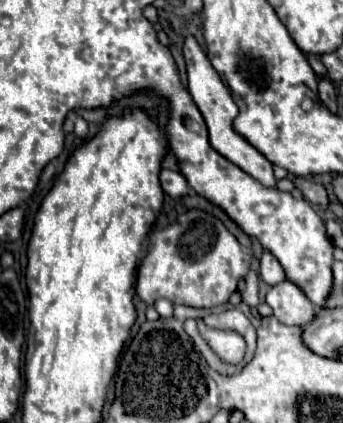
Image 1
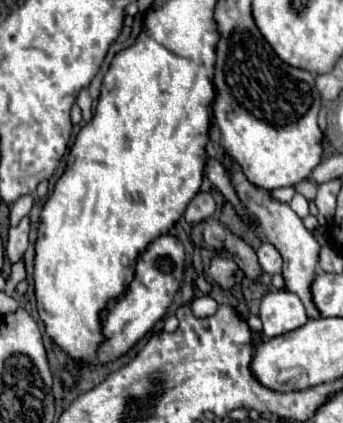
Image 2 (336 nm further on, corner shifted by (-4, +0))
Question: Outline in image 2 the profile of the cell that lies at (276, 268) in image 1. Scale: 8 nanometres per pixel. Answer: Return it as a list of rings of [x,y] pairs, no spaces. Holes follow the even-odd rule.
[[[262,243],[260,245],[258,259],[260,259],[260,265],[262,265],[262,269],[266,273],[274,275],[274,273],[280,273],[282,271],[282,255],[270,243]]]

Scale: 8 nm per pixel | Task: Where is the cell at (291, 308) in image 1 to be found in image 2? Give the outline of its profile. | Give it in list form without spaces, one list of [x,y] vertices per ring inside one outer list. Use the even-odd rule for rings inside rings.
[[[280,289],[264,295],[260,305],[260,319],[264,325],[264,335],[276,337],[302,327],[308,321],[308,315],[296,293]]]

